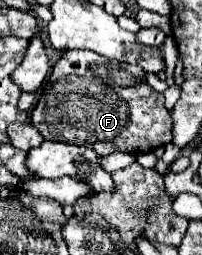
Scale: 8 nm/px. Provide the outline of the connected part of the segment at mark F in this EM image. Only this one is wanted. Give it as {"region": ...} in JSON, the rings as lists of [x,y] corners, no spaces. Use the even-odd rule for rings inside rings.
{"region":[[[78,49],[64,53],[56,61],[30,113],[30,123],[48,141],[86,145],[98,155],[112,151],[148,153],[172,139],[172,117],[164,107],[164,95],[148,85],[142,67],[106,61],[98,53]]]}

